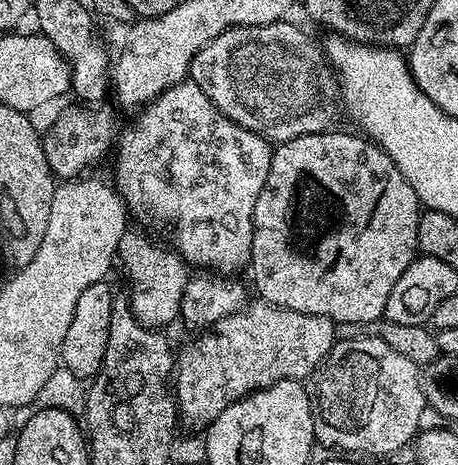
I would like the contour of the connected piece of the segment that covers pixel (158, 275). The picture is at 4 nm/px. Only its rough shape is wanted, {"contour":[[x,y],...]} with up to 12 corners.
{"contour":[[124,230],[116,250],[143,327],[177,322],[190,268],[171,246]]}

